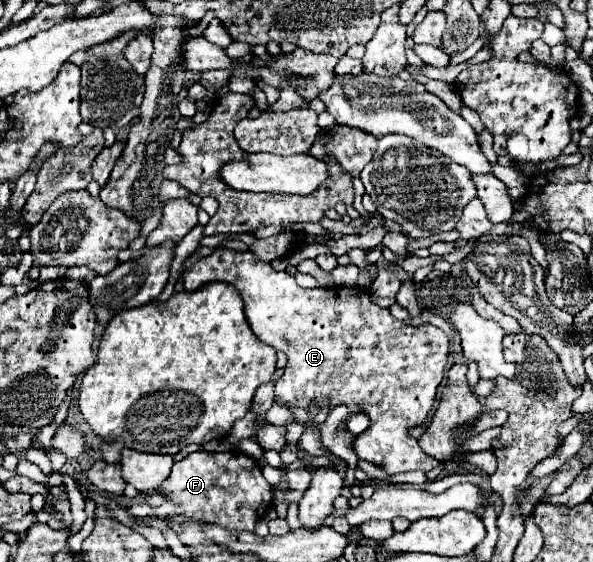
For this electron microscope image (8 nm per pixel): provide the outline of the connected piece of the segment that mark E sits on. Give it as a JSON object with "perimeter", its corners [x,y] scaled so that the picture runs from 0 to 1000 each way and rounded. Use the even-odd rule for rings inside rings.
{"perimeter":[[[363,440],[356,454],[329,464],[312,486],[309,504],[312,518],[329,518],[342,504],[376,500],[390,504],[410,539],[413,560],[427,585],[427,593],[450,614],[477,625],[484,632],[481,664],[464,678],[464,714],[494,724],[518,728],[524,714],[535,714],[538,724],[562,728],[572,717],[582,717],[589,728],[612,728],[626,756],[622,763],[599,781],[595,795],[602,813],[619,817],[632,827],[642,827],[656,845],[686,842],[686,838],[727,838],[742,826],[739,819],[713,806],[703,781],[686,774],[690,760],[710,756],[730,724],[734,696],[747,674],[747,657],[757,635],[757,600],[734,578],[683,578],[680,571],[666,568],[656,550],[632,543],[622,532],[619,518],[595,514],[595,511],[531,511],[511,514],[497,504],[487,482],[464,482],[454,468],[430,461],[423,447],[403,450],[379,440]],[[605,518],[609,525],[599,528],[595,521]]]}

